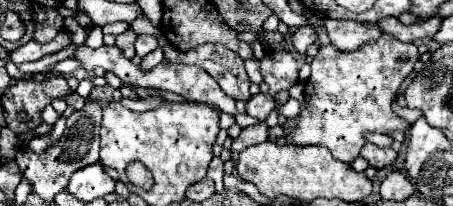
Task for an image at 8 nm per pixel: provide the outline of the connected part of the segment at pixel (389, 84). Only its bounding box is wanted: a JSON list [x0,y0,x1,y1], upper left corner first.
[284,35,418,163]

